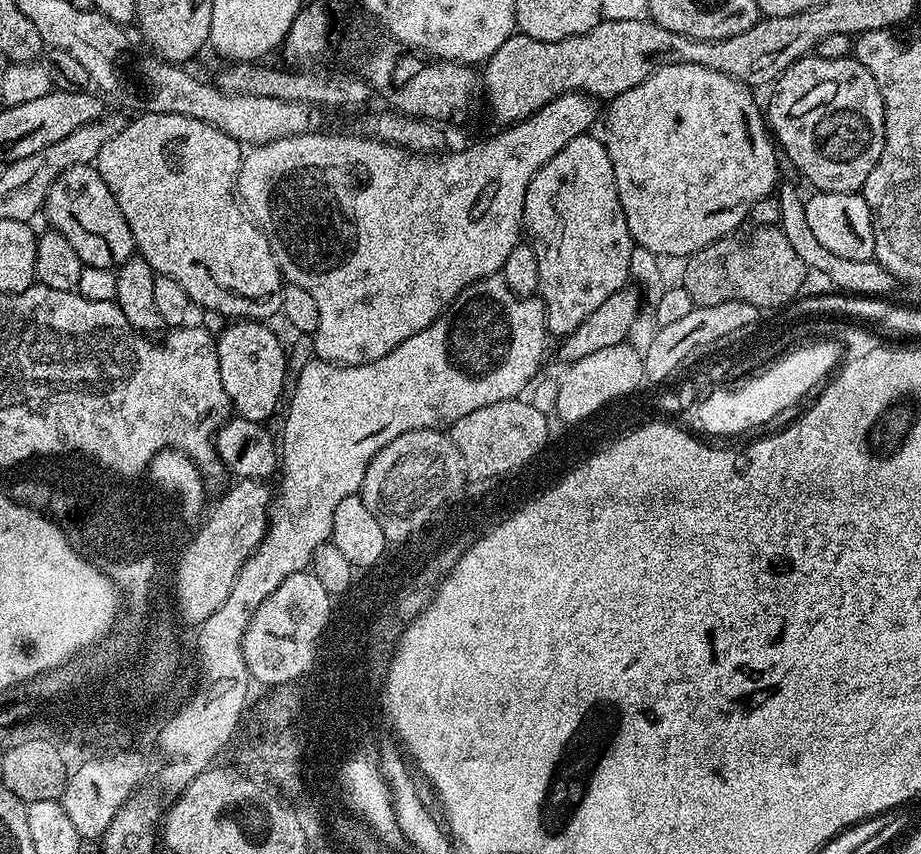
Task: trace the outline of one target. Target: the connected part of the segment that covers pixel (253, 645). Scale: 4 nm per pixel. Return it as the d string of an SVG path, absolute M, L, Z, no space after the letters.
M311 570L294 573L260 606L245 630L243 651L251 679L258 685L275 686L298 681L313 671L320 635L325 635L331 618L333 597Z

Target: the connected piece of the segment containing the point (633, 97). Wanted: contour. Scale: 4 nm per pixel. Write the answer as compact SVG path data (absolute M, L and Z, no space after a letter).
M667 64L658 71L651 72L645 80L638 82L630 90L618 94L607 105L608 125L604 128L602 139L604 147L610 154L610 162L614 166L614 182L618 186L618 198L622 202L622 210L626 214L626 226L630 226L630 234L637 245L645 247L659 258L665 256L680 256L687 258L702 250L707 244L712 244L724 236L731 236L741 227L740 223L748 220L748 211L758 198L766 198L777 191L781 179L780 168L776 165L778 148L770 135L765 113L752 101L753 89L741 80L730 78L718 70L710 70L706 66L693 64Z

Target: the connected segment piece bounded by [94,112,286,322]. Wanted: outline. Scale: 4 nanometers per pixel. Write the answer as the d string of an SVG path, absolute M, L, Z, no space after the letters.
M146 112L132 118L129 125L120 134L115 135L110 142L106 142L102 146L102 150L98 151L94 167L98 170L102 182L106 182L110 194L114 194L114 202L118 202L118 210L122 210L122 218L126 218L126 226L130 226L130 234L136 239L136 252L152 267L157 276L174 278L174 282L178 282L178 286L182 286L182 290L186 290L189 301L193 305L200 304L201 309L209 308L220 311L227 318L268 322L271 321L272 315L280 312L286 281L280 274L280 267L270 250L270 242L264 237L264 231L250 219L238 199L236 179L240 173L241 159L242 145L239 140L230 138L230 134L226 134L198 118L190 118L182 114Z

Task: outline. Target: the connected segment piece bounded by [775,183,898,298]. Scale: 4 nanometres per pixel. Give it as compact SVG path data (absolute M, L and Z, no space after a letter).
M781 183L775 195L778 198L778 210L780 211L778 226L782 230L782 234L786 234L786 242L790 242L790 247L798 253L798 258L802 258L805 268L827 273L835 289L844 294L851 294L853 297L884 298L889 295L887 292L892 287L897 287L896 277L891 276L886 270L886 266L882 266L876 259L838 258L838 254L826 250L826 246L822 246L822 242L818 242L818 237L810 231L804 209L805 197L800 196L799 190L794 185Z

